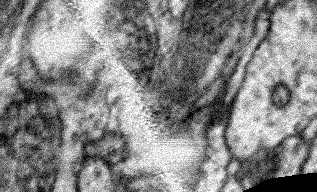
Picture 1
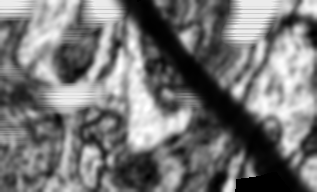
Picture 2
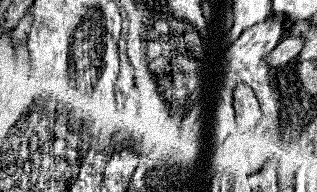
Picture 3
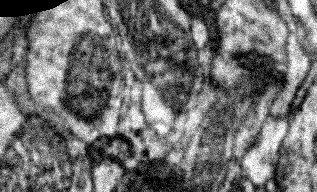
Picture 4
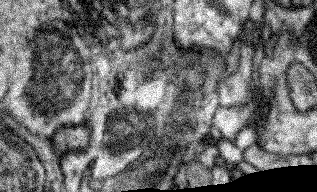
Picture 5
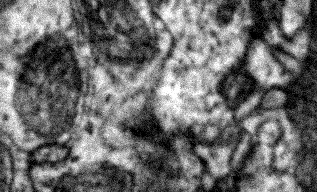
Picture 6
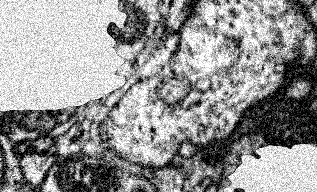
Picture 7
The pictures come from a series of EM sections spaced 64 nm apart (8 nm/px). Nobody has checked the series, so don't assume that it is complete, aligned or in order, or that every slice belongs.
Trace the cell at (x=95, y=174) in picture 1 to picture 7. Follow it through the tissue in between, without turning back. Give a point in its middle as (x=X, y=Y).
(x=36, y=164)

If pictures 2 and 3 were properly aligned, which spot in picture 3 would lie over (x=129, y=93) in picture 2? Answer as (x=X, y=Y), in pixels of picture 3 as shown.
(x=138, y=104)

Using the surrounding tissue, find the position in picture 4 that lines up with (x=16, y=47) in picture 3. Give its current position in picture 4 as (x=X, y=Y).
(x=19, y=71)

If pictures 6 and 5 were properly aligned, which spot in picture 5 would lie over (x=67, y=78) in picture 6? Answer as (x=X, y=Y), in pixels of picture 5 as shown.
(x=75, y=67)

